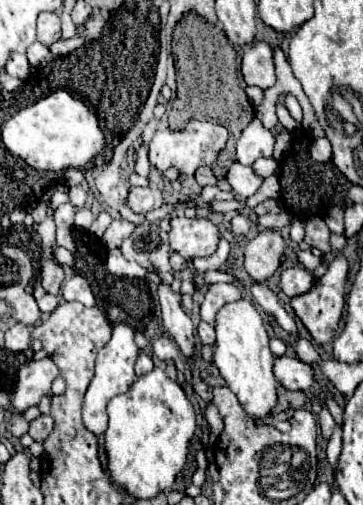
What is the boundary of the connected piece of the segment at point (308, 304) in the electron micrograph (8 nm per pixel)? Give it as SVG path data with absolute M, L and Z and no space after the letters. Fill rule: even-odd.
M341 254L341 256L335 256L333 262L329 264L329 270L325 276L317 278L313 288L305 294L299 294L299 296L293 296L289 300L291 308L295 310L297 318L303 322L303 326L309 330L309 334L313 336L313 340L321 346L325 342L329 342L333 336L335 336L335 330L339 326L339 320L341 320L341 314L343 314L343 306L345 306L345 280L347 280L347 258Z

